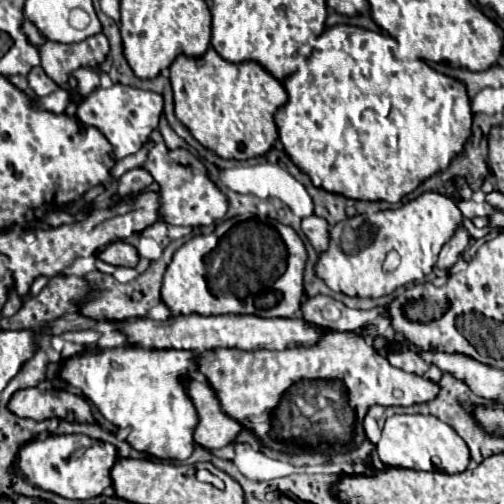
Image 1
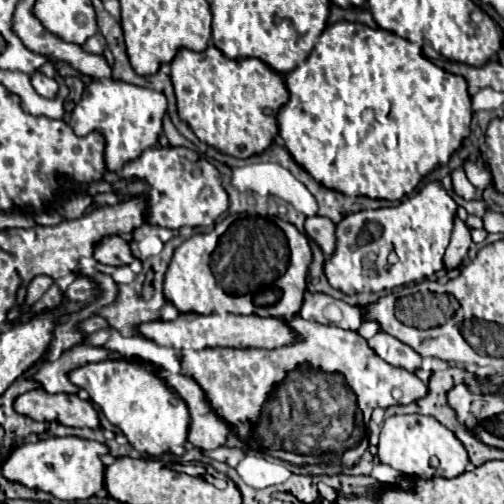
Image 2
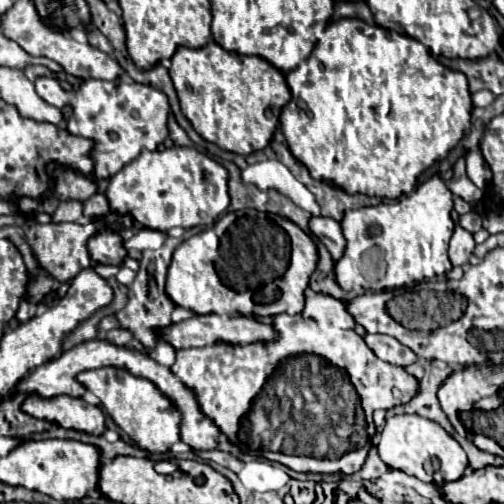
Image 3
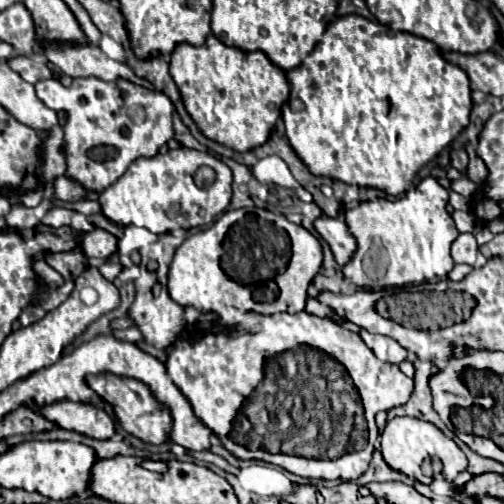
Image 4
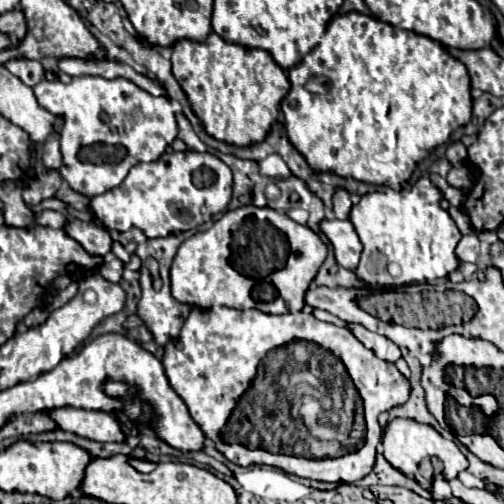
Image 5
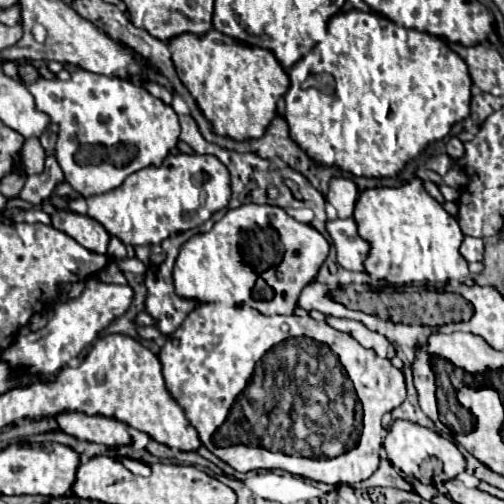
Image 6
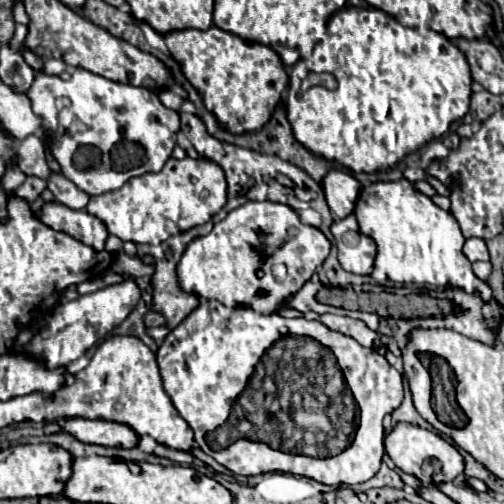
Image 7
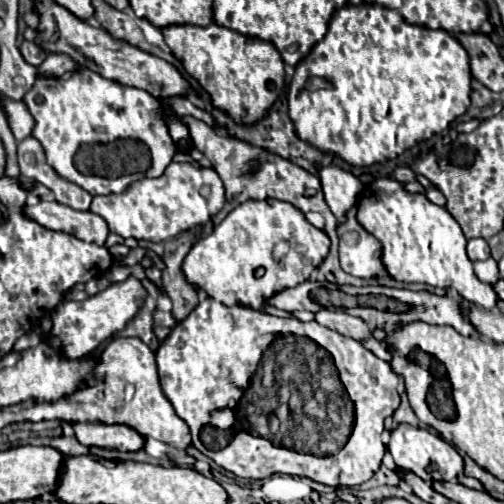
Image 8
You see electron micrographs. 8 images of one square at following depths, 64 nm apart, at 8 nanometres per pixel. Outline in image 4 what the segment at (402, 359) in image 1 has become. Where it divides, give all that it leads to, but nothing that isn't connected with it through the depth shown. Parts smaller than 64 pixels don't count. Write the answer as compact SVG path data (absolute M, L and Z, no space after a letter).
M366 330L360 332L364 344L384 362L390 362L390 364L400 364L404 360L408 360L408 352L396 344L396 340L388 338L388 336L380 336L380 334L370 334Z

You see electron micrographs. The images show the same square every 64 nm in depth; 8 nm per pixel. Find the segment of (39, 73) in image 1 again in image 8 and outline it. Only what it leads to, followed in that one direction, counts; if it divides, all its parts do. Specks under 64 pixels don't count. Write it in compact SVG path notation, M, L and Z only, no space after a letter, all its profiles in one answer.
M76 68L68 80L38 76L36 84L26 92L24 102L36 120L32 136L42 144L48 164L62 178L78 184L92 196L124 192L132 182L138 180L138 172L146 178L160 176L176 152L176 146L168 134L164 106L160 100L140 88L106 80L88 68Z

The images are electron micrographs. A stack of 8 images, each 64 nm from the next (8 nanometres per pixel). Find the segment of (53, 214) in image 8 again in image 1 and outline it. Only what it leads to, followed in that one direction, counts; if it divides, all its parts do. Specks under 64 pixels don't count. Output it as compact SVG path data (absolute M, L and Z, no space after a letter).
M120 240L108 244L108 248L98 254L98 258L112 266L128 266L128 268L134 268L140 260L138 250L126 242L120 242Z

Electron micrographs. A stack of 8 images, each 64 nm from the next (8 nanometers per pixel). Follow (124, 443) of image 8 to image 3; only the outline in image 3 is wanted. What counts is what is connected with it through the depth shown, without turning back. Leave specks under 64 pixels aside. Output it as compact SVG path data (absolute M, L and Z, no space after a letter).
M32 394L22 402L20 408L24 408L24 412L28 412L30 416L56 422L64 428L74 428L98 436L106 430L102 410L98 406L84 402L82 398L72 398L72 396L42 398Z

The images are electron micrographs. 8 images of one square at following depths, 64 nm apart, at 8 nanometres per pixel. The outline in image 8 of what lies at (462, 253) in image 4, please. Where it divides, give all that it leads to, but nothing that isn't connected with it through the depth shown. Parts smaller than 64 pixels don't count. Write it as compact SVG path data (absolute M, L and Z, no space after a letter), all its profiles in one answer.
M472 238L472 240L468 240L466 252L468 252L468 258L472 262L476 262L476 260L488 260L490 258L490 248L488 248L488 244L486 244L484 238Z

